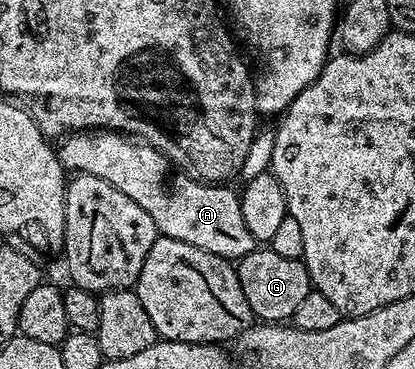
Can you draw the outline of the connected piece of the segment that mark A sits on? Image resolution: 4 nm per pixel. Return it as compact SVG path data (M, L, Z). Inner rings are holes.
M99 130L95 133L73 133L61 138L58 143L58 154L65 172L102 177L102 181L114 185L118 193L126 193L130 201L142 205L142 209L146 209L146 213L150 213L151 219L154 220L157 232L165 239L186 241L186 245L206 249L206 253L214 253L229 261L238 261L242 256L257 250L256 238L252 236L250 229L246 229L246 221L242 217L239 194L235 190L232 192L231 186L228 185L201 183L199 179L191 179L158 149L123 133Z

